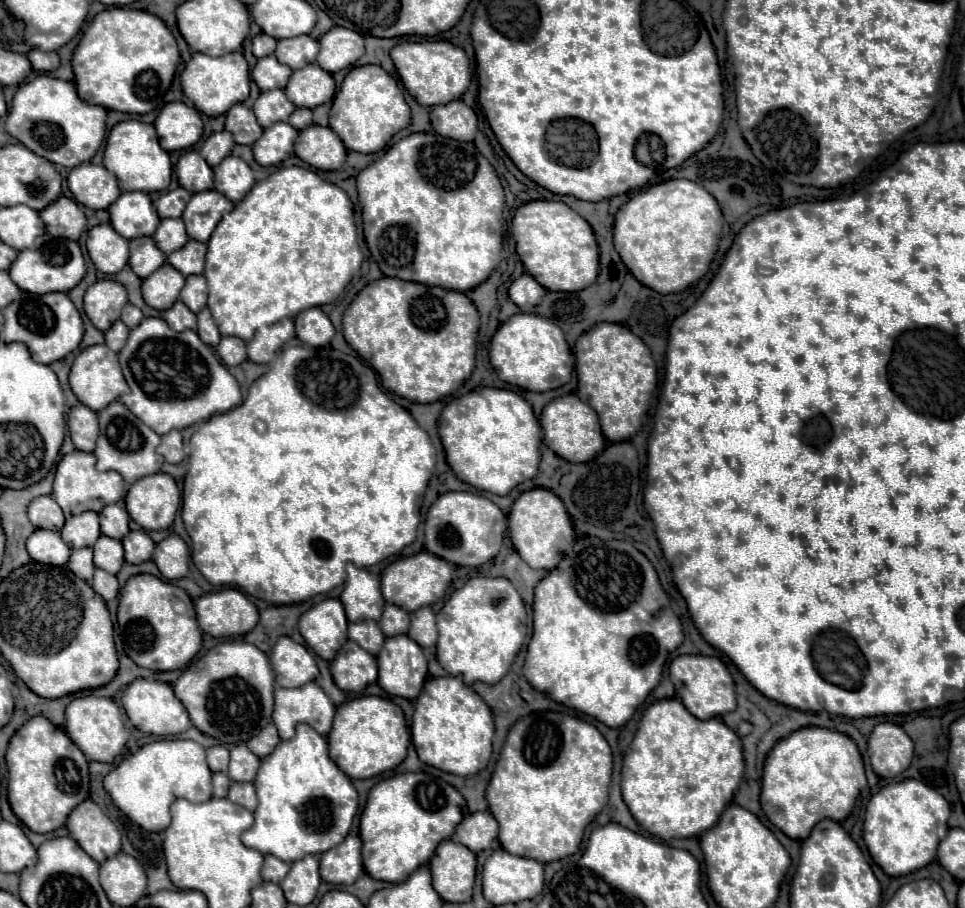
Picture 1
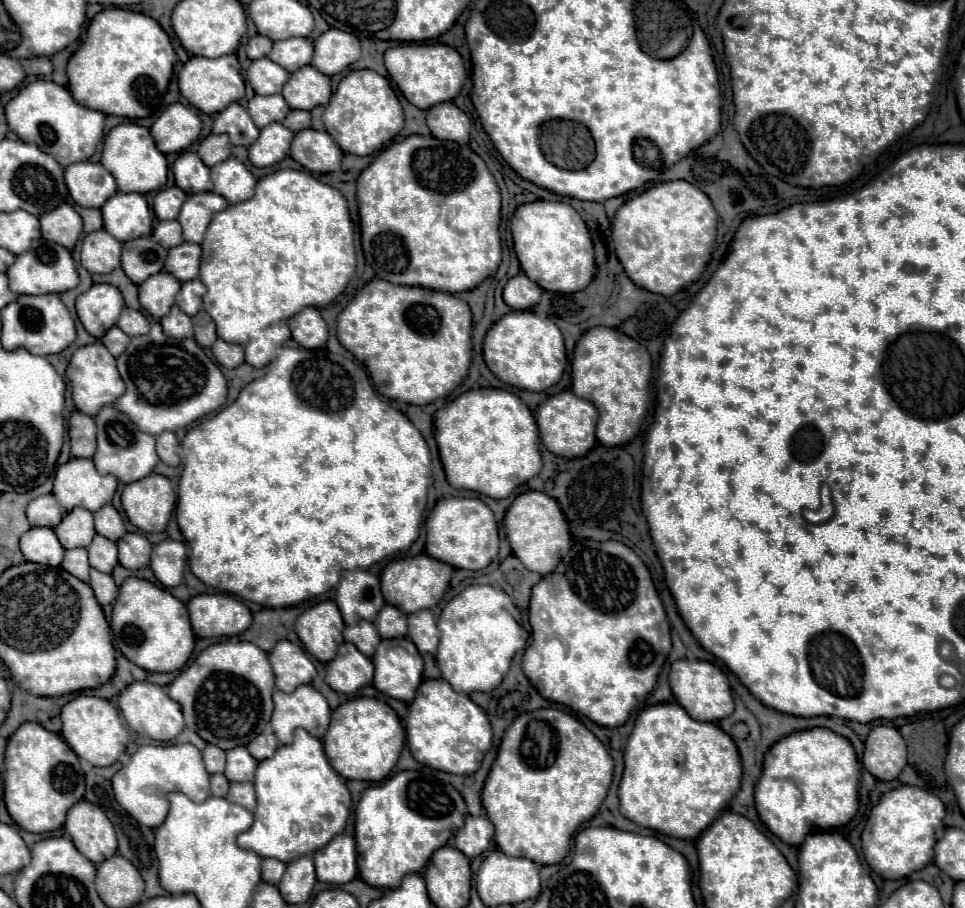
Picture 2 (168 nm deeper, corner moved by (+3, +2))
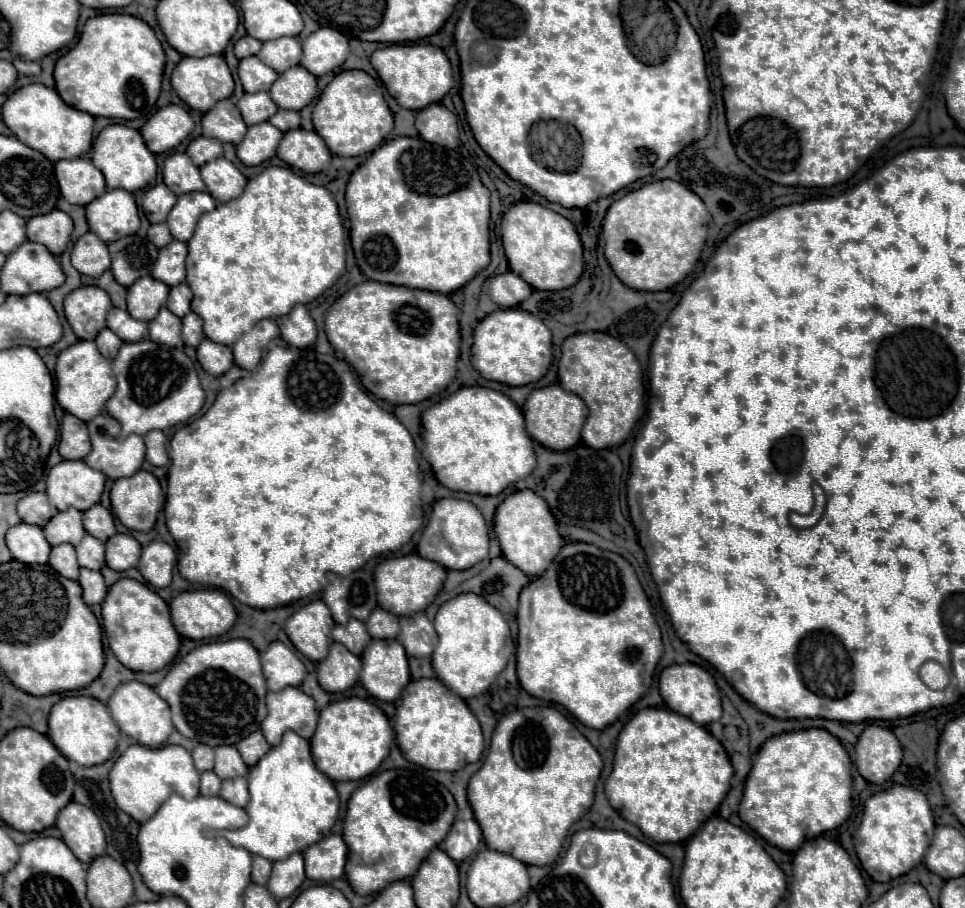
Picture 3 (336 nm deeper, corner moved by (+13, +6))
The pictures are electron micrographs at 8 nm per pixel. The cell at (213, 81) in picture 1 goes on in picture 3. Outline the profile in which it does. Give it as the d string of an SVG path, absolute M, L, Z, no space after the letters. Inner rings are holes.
M205 56L205 58L183 58L171 76L171 84L177 92L177 96L193 110L207 112L211 110L219 100L229 98L233 94L233 76L227 68L227 62L223 56Z

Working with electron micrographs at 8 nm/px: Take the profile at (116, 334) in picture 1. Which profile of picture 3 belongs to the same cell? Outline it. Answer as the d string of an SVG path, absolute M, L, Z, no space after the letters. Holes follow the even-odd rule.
M103 328L97 338L95 338L95 344L99 348L99 352L105 356L105 358L115 358L117 356L117 350L121 348L121 340L109 330L109 328Z

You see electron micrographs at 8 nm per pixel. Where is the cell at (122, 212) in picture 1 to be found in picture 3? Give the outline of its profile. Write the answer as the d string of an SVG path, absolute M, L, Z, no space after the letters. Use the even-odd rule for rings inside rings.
M105 190L101 198L95 198L91 204L85 206L87 212L87 224L93 234L97 234L105 244L115 242L117 238L125 238L129 234L135 234L139 230L139 212L135 198L127 190Z

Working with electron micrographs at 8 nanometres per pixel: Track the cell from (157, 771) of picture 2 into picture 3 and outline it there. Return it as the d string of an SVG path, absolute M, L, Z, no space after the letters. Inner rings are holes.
M129 746L113 764L109 772L109 782L117 806L137 822L149 820L165 802L165 798L169 798L169 794L173 792L181 794L185 800L195 798L199 794L199 772L193 766L191 752L183 746Z

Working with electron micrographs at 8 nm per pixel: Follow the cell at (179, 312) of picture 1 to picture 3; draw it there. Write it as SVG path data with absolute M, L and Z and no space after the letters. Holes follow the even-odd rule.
M161 308L157 318L149 322L149 338L165 346L179 346L181 344L181 318L177 318L171 310Z

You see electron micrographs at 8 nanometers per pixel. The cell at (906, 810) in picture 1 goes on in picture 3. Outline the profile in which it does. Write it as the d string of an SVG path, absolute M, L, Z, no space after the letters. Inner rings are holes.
M895 784L865 802L863 820L853 844L863 870L875 882L889 882L921 864L933 840L934 830L935 822L927 798L915 788Z

